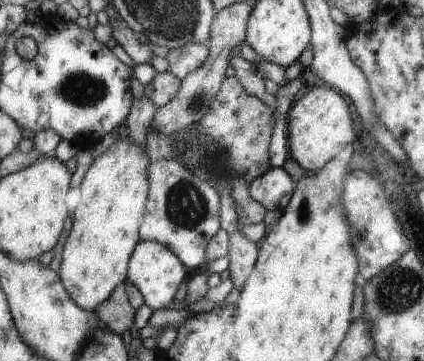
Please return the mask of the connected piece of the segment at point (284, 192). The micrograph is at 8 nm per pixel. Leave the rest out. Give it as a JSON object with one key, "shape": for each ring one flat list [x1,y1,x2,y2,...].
{"shape":[[282,166,269,167,262,176,251,180,246,188,248,194,266,210,282,212,292,196,294,182]]}

